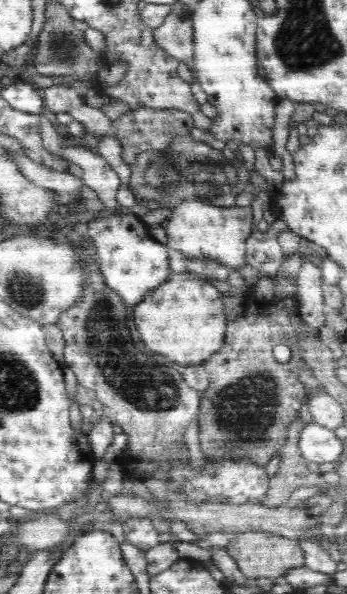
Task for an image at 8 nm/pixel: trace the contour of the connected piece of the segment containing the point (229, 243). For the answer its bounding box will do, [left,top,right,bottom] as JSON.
[162,200,253,269]

